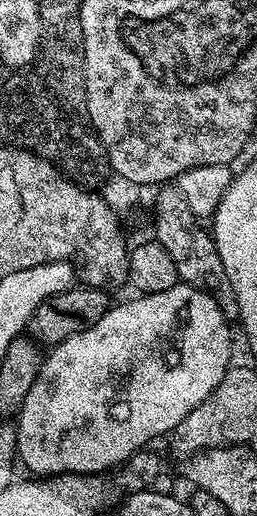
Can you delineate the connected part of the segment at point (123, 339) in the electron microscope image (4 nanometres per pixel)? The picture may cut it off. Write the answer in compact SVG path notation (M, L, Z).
M179 284L168 288L168 292L156 292L155 294L144 294L134 296L131 302L122 302L111 305L92 328L85 330L83 334L68 336L68 340L58 343L43 357L42 367L32 384L28 388L28 396L24 396L24 404L16 412L16 429L18 432L18 458L31 470L34 476L53 476L56 474L96 474L101 475L102 470L109 466L121 467L123 463L129 460L133 454L139 450L149 447L153 438L158 438L161 434L169 435L196 408L213 392L224 380L227 370L232 365L230 359L230 326L222 309L218 307L218 302L206 293L205 290L197 290L194 286Z

